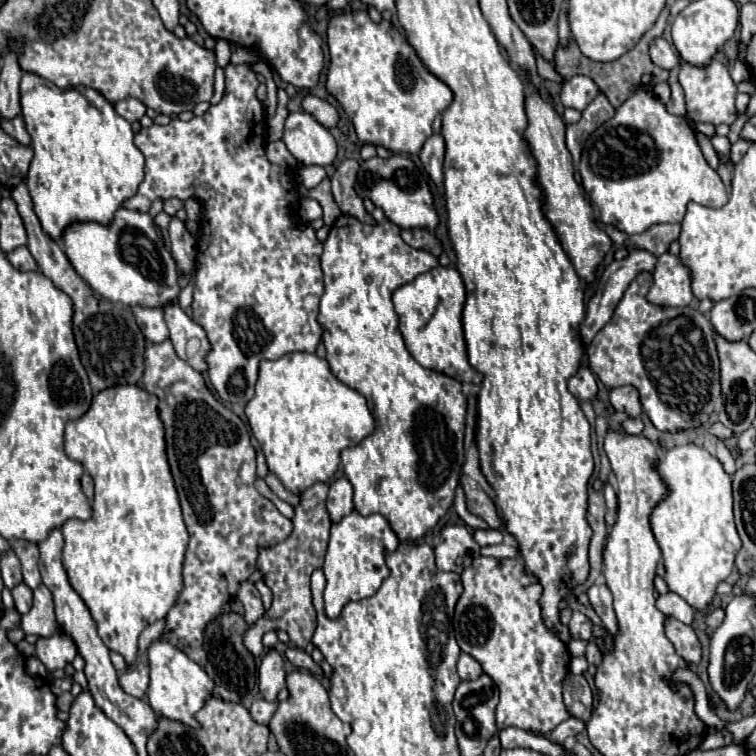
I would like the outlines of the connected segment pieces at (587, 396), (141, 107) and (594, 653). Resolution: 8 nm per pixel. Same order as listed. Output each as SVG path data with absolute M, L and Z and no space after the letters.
M581 366L569 380L569 392L579 400L593 400L597 396L597 380L587 366Z
M137 98L119 100L119 102L115 102L113 106L115 106L115 112L117 112L119 116L123 116L127 122L137 122L137 120L141 120L141 118L145 116L145 112L147 112L145 104L143 104L141 100L137 100Z
M591 640L591 642L587 644L587 654L585 654L585 658L587 658L587 662L593 664L593 666L599 666L599 664L603 662L603 652L601 652L599 646L595 644L595 640Z

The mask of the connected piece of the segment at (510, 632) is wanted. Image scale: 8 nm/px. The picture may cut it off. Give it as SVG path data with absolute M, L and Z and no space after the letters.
M485 556L473 560L461 580L465 590L453 616L455 638L461 652L473 656L501 692L497 728L517 726L543 734L551 732L569 718L561 696L563 676L569 672L569 652L565 642L543 622L539 580L525 574L525 564L519 558L497 560Z

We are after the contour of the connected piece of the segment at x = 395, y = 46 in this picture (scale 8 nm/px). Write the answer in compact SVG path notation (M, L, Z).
M365 10L353 14L335 14L329 22L327 44L331 54L327 88L345 108L347 116L355 126L357 138L361 142L369 142L375 146L381 144L397 154L419 154L425 140L433 134L431 132L433 118L451 104L453 100L451 90L421 64L421 60L417 58L409 42L403 40L397 28L393 28L387 20L375 24Z

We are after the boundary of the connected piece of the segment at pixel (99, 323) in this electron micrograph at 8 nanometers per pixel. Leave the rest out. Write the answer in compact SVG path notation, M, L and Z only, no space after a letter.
M21 182L13 192L11 198L17 204L17 210L23 218L29 242L27 248L33 254L35 262L39 264L39 270L61 290L65 292L71 302L73 302L73 334L75 334L75 342L79 348L79 356L81 362L87 370L87 376L91 380L91 388L93 392L101 392L105 388L113 388L113 386L131 386L137 384L143 376L145 370L145 336L139 330L135 316L129 308L125 308L123 304L117 302L107 302L103 298L99 298L89 284L85 284L85 280L81 280L81 276L75 272L75 268L71 266L71 262L67 260L63 248L51 240L49 236L45 236L45 232L41 230L41 224L33 212L33 202L27 190L27 184Z

